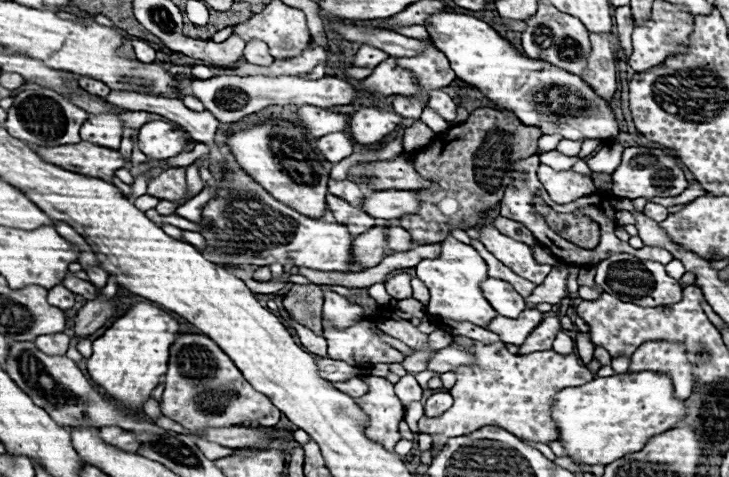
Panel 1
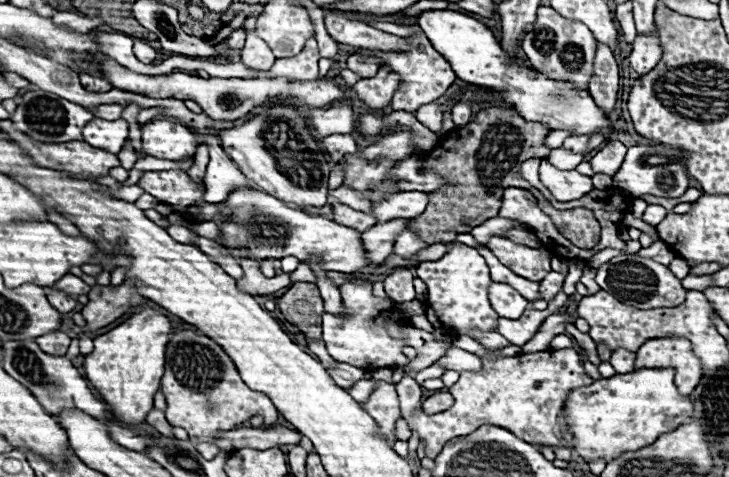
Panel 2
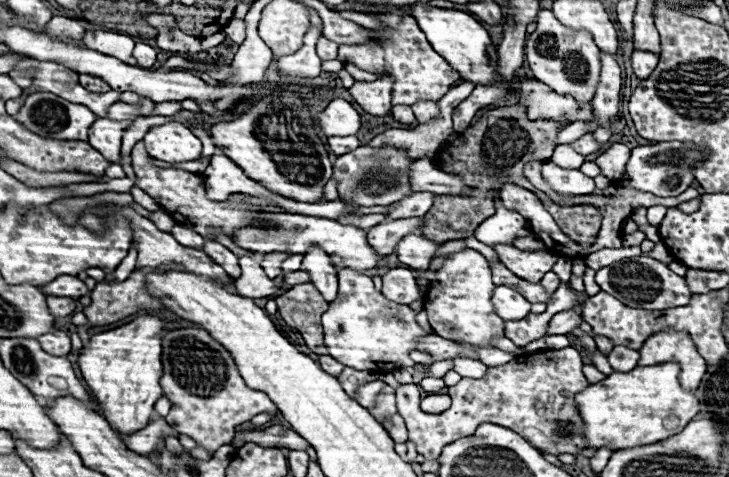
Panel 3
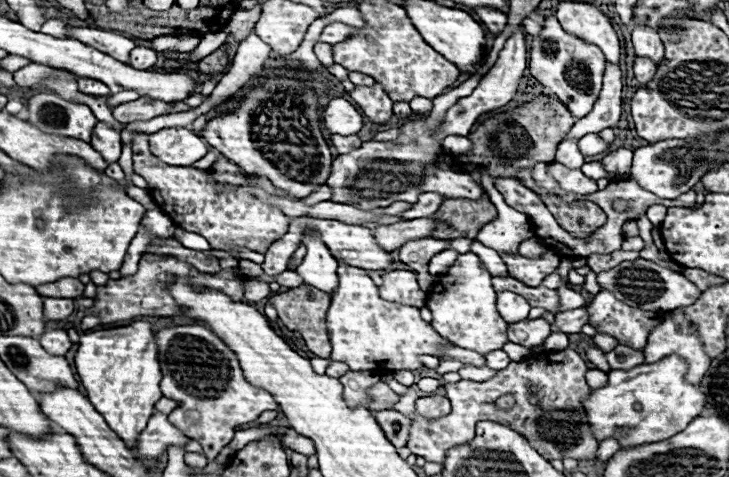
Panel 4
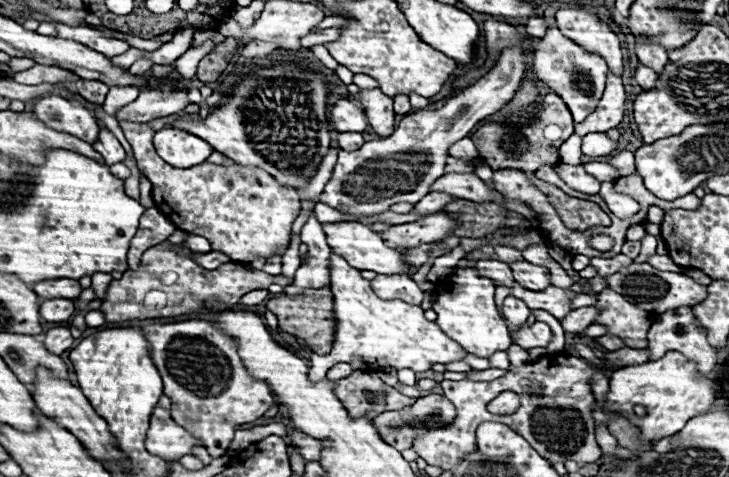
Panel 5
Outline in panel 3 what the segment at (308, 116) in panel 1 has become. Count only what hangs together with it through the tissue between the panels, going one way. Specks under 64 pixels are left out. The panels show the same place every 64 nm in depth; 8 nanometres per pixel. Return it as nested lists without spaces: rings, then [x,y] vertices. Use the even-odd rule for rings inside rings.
[[[336,98],[326,110],[318,112],[318,124],[326,136],[352,136],[360,128],[360,116],[352,104]]]

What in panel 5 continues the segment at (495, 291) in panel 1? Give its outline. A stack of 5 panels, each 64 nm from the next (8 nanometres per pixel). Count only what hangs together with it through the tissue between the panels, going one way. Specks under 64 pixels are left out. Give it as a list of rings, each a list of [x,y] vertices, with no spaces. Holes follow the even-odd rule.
[[[506,296],[504,302],[502,302],[502,314],[504,318],[514,324],[514,326],[522,326],[526,322],[526,318],[530,316],[530,308],[520,300],[520,298],[514,298],[514,296]]]

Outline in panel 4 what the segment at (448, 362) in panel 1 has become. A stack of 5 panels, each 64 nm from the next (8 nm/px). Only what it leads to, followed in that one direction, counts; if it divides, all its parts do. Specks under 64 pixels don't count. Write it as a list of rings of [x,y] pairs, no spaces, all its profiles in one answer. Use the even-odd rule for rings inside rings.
[[[462,364],[462,368],[458,370],[458,374],[462,378],[468,378],[468,380],[488,380],[496,374],[496,370],[490,370],[488,366],[474,366],[474,364]]]

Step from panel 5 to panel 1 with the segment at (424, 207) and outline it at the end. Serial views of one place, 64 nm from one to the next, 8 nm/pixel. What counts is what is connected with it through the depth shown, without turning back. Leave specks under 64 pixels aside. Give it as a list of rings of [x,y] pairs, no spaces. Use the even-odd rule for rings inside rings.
[[[376,190],[370,192],[362,202],[362,210],[366,214],[372,214],[374,218],[382,218],[382,220],[414,214],[418,206],[420,202],[416,194],[410,190],[380,190],[380,192]]]

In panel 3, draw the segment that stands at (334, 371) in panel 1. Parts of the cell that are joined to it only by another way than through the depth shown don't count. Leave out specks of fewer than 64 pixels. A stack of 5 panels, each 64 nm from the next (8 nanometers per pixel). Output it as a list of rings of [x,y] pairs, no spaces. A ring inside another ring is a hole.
[[[344,368],[338,376],[338,382],[342,384],[342,388],[346,390],[348,396],[354,396],[356,388],[364,382],[372,382],[376,380],[376,374],[370,372],[370,370],[352,370],[352,368]]]

